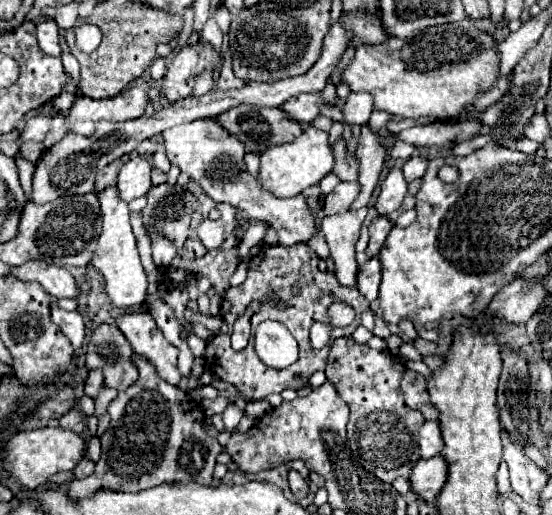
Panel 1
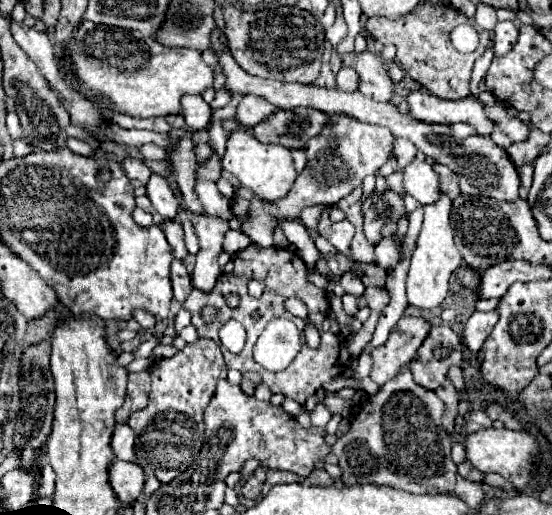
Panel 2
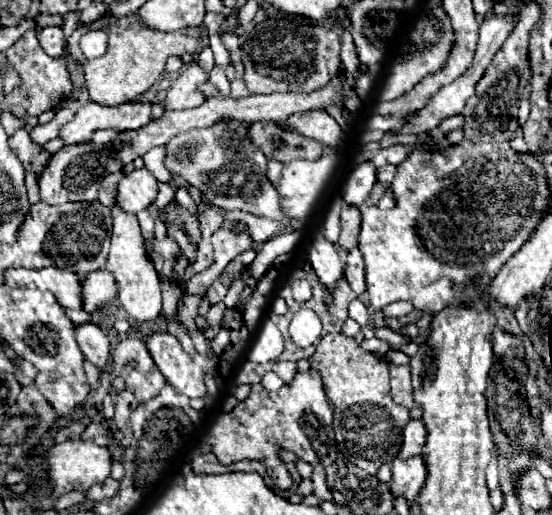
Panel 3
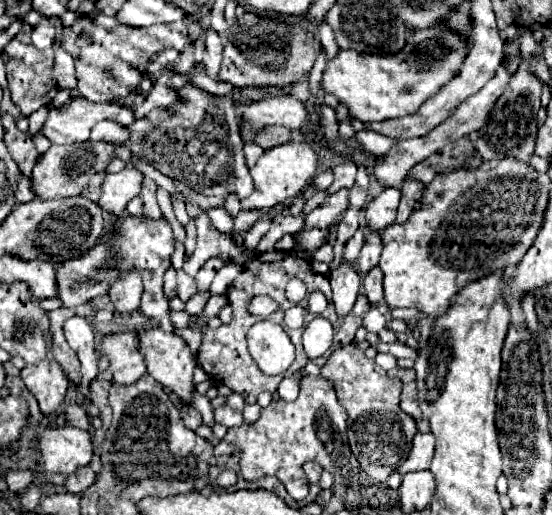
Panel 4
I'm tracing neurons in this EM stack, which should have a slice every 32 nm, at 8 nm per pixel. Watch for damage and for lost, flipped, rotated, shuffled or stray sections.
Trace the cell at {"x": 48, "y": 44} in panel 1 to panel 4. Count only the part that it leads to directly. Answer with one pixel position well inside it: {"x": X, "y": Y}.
{"x": 42, "y": 35}

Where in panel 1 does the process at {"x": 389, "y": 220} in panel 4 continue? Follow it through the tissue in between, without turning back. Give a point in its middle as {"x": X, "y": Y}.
{"x": 393, "y": 191}

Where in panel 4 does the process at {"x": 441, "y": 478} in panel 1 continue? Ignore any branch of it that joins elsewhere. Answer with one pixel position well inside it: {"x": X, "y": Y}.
{"x": 415, "y": 490}

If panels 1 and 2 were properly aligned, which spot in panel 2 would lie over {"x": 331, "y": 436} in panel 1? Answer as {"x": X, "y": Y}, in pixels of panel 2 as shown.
{"x": 220, "y": 436}

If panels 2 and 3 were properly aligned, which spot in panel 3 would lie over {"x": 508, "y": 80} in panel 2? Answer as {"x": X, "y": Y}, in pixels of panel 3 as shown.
{"x": 49, "y": 84}

